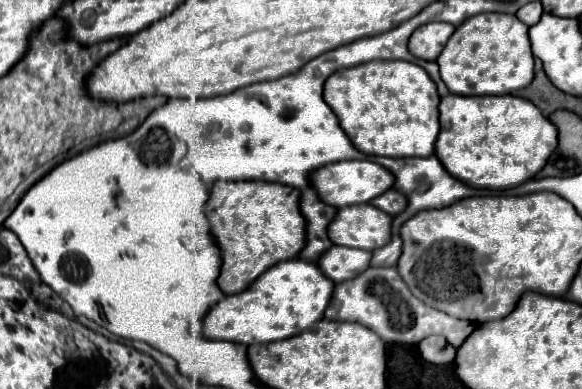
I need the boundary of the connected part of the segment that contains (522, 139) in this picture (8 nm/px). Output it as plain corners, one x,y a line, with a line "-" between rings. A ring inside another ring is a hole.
449,94
439,104
439,136
435,142
435,156
445,170
473,188
509,190
535,178
557,148
557,128
539,112
535,104
517,96
457,96

